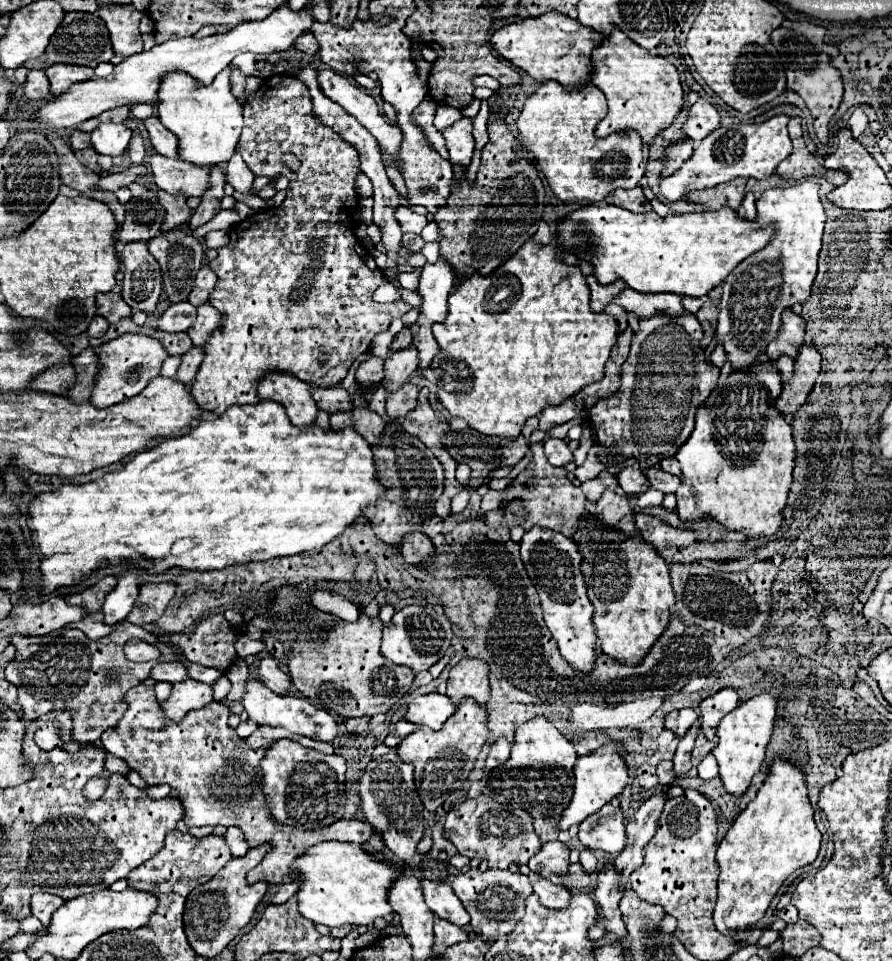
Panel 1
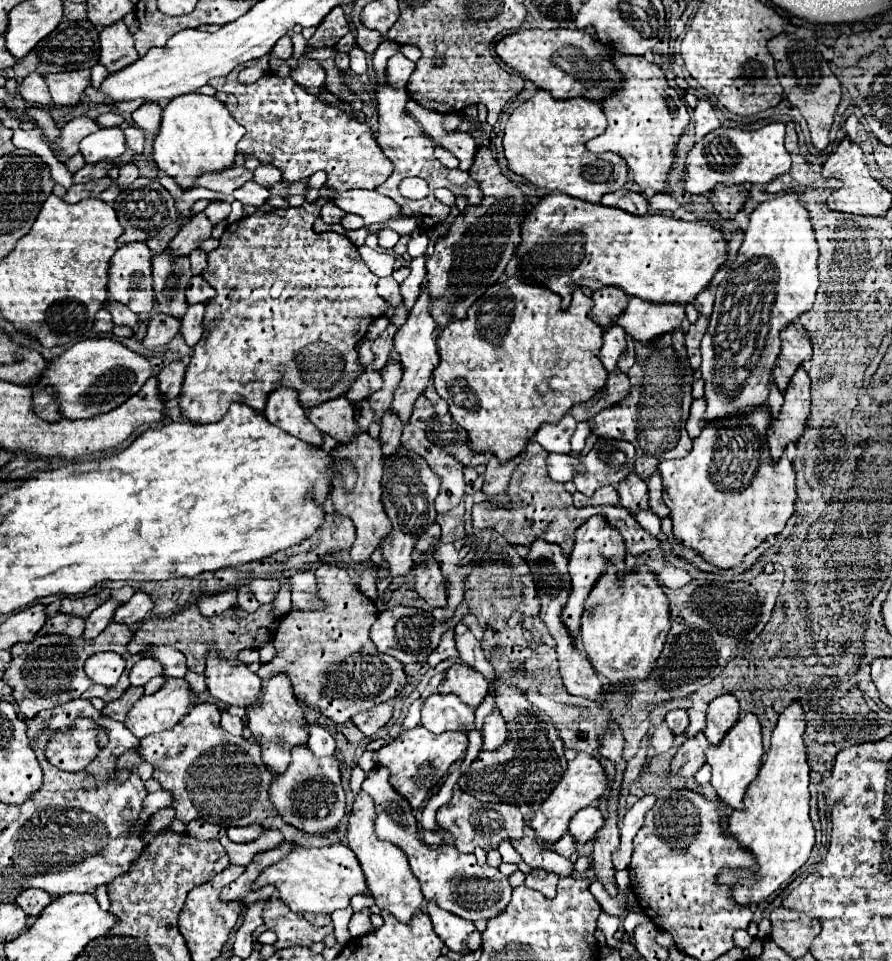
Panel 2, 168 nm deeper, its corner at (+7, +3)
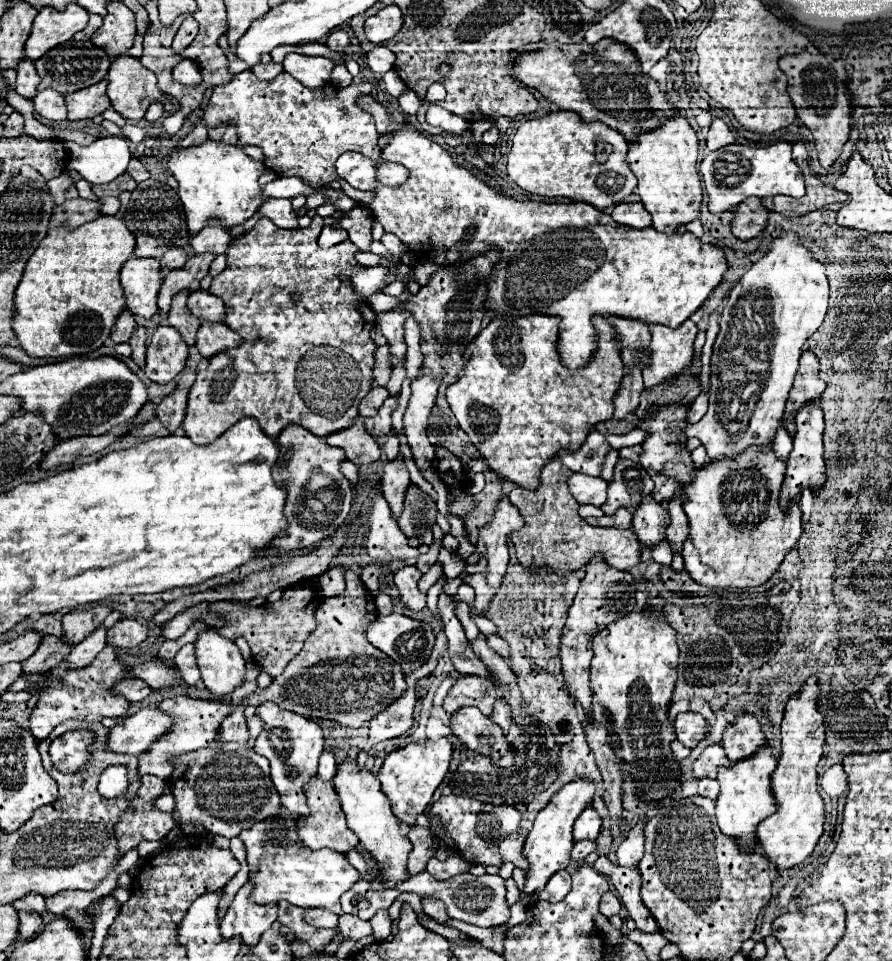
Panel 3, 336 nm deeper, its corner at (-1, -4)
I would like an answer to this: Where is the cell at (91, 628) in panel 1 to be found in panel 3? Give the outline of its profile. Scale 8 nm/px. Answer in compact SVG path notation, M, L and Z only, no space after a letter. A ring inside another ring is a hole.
M44 636L34 656L22 662L22 672L24 674L46 674L48 670L56 668L70 650L72 646L66 644L64 640L58 640L56 636Z

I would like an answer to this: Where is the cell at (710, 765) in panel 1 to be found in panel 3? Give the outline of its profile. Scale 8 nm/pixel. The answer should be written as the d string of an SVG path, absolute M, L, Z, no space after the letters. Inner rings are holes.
M710 778L700 780L700 796L706 796L710 800L716 800L716 796L718 796L718 782L716 780L710 780Z

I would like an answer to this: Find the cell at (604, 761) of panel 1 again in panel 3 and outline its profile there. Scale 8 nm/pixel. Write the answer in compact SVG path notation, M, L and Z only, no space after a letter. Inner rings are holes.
M574 780L566 784L558 794L552 796L552 800L542 808L534 820L532 830L526 836L524 842L524 858L528 860L528 870L526 870L526 884L524 884L524 894L536 894L542 892L550 876L554 876L558 870L564 870L570 864L570 852L574 846L572 838L572 826L574 820L580 816L580 812L592 802L594 796L594 782L588 780Z

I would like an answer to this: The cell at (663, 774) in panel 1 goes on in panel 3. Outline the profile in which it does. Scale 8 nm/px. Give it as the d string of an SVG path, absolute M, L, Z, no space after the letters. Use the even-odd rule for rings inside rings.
M712 744L712 746L708 746L708 748L702 752L702 756L694 762L694 776L696 776L696 778L706 778L706 776L708 776L708 778L716 778L720 766L730 768L732 762L726 758L722 746Z

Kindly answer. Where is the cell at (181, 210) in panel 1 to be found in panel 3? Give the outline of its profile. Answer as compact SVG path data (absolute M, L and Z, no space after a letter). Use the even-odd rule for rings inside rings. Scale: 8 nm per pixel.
M170 248L164 256L162 256L162 268L160 268L160 278L164 278L168 272L176 270L176 268L182 268L186 264L188 256L184 252L184 248Z

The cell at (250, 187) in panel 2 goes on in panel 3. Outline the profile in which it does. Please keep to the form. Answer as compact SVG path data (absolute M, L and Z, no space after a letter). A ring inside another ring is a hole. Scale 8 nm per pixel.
M270 198L260 206L260 214L270 218L278 228L286 228L286 230L298 228L298 216L296 216L290 200Z

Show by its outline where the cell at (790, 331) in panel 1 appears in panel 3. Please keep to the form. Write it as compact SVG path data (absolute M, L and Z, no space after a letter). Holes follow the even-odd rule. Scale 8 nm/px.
M810 350L802 352L800 368L798 368L794 386L790 390L790 398L786 402L786 412L784 412L784 420L782 420L782 424L790 436L796 434L796 424L794 424L796 412L804 404L816 402L826 388L826 382L818 376L818 368L820 368L820 364L816 362L816 356Z

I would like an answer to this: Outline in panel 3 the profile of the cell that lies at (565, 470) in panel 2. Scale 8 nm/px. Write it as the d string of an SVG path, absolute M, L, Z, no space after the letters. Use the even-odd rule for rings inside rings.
M572 474L568 480L568 488L578 504L592 504L592 506L600 508L606 502L608 484L602 478Z

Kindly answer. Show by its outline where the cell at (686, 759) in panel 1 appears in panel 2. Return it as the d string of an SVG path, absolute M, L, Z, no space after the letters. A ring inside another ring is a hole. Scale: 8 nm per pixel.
M688 709L688 715L690 715L690 725L688 725L688 729L686 729L684 735L686 735L688 739L692 739L698 731L702 731L702 729L706 727L706 723L704 723L706 715L700 713L700 711L694 711L694 709Z

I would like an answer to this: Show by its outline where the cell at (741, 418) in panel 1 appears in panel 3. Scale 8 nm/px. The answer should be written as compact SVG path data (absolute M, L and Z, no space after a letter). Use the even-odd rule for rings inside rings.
M764 446L764 448L748 448L744 454L740 454L736 460L726 460L726 462L712 462L700 470L694 472L694 478L690 484L684 486L684 512L690 520L690 534L682 546L682 558L684 558L684 564L686 564L686 572L690 574L690 578L698 584L704 584L708 588L752 588L752 586L762 586L764 582L770 580L770 576L778 570L778 566L784 562L784 556L796 546L800 534L802 534L802 528L800 528L800 518L802 518L802 512L798 508L798 504L790 504L788 512L782 512L780 506L778 506L778 498L780 498L780 488L784 484L784 462L776 458L772 446Z

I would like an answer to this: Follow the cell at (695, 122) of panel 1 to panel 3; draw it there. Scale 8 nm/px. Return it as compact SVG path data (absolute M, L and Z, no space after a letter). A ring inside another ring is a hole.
M716 118L710 126L710 132L708 132L708 140L706 140L706 148L708 150L718 150L722 146L728 146L728 144L734 144L736 138L734 134L730 132L730 128L726 126L724 120Z

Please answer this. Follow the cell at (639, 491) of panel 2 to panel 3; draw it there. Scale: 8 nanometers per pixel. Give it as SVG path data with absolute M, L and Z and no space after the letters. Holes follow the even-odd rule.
M646 496L642 500L642 504L634 510L632 522L632 530L636 530L642 550L650 550L666 538L668 520L668 510L662 504L658 504L652 496Z

